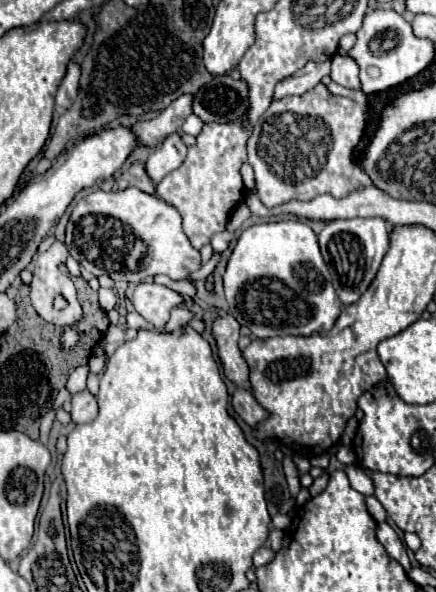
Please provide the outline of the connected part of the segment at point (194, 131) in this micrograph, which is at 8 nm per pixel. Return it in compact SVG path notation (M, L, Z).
M192 113L184 121L184 124L181 127L181 131L183 133L196 137L201 132L203 125L204 123L202 122L202 120L198 116Z

